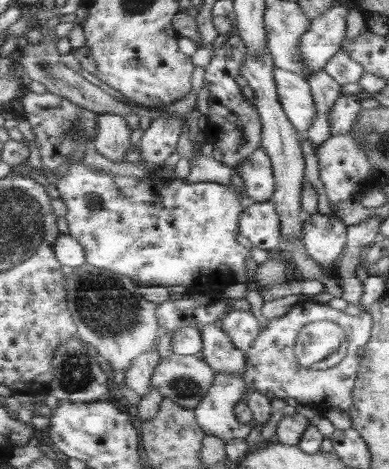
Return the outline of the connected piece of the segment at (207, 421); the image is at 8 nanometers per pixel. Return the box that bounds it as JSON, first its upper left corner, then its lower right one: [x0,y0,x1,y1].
[195,373,252,443]

